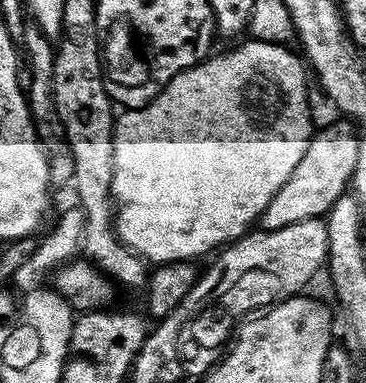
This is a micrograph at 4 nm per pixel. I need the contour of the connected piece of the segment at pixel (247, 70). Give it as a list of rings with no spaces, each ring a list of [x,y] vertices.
[[[245,39],[238,49],[233,49],[230,53],[218,52],[210,56],[201,64],[184,69],[175,79],[171,79],[165,84],[150,103],[141,109],[126,108],[120,116],[116,118],[113,127],[113,146],[115,147],[115,171],[113,172],[113,199],[116,205],[115,224],[117,235],[121,242],[128,245],[134,253],[140,253],[149,263],[168,263],[171,261],[188,261],[198,259],[204,253],[212,254],[222,247],[234,242],[238,237],[244,237],[246,233],[254,228],[255,222],[263,215],[267,203],[275,199],[275,191],[287,183],[291,176],[291,171],[299,164],[299,159],[303,159],[303,151],[307,151],[309,138],[315,132],[313,117],[309,114],[309,81],[305,78],[307,65],[295,54],[281,43],[267,43],[266,41],[255,41]]]

